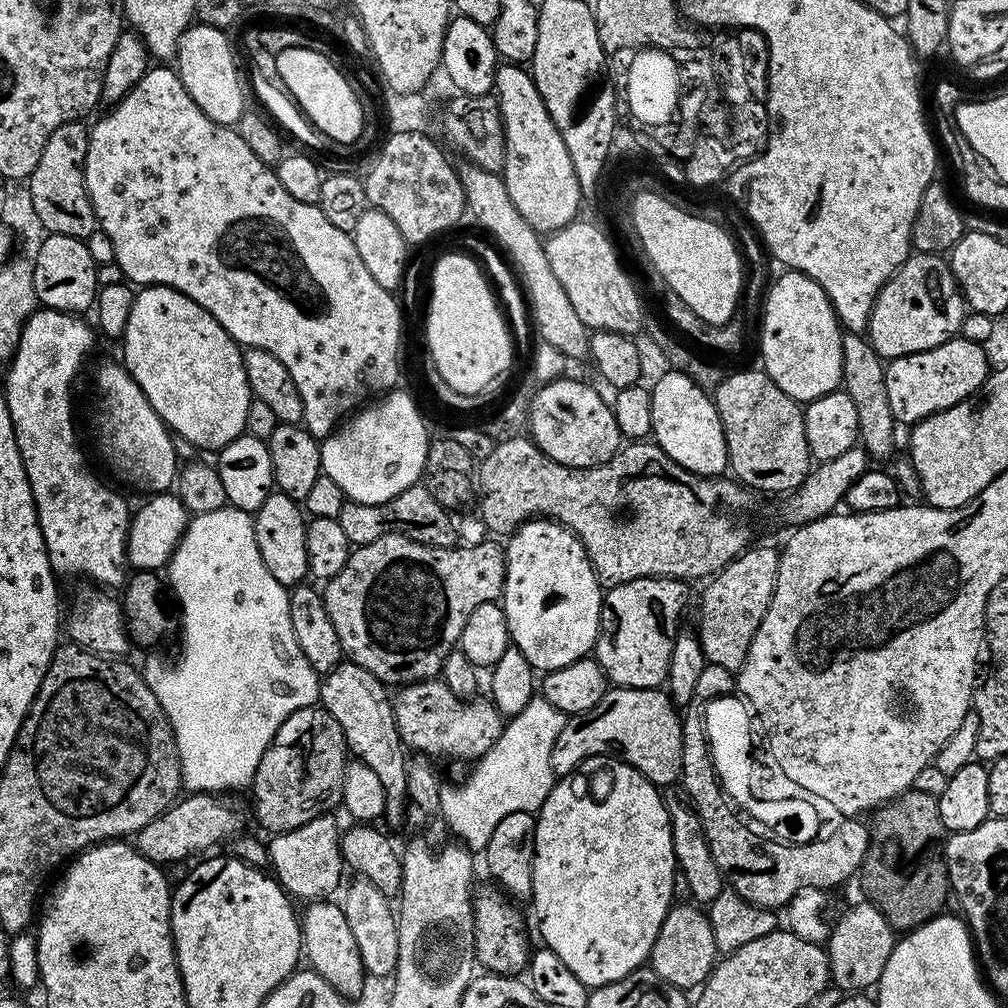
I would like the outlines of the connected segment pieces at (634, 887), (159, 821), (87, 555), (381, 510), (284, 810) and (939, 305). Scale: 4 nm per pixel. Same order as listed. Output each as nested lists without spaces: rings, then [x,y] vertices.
[[[591,756],[589,760],[581,762],[569,776],[561,776],[555,781],[536,816],[534,882],[530,904],[531,907],[536,907],[536,916],[540,919],[540,936],[544,939],[541,941],[550,950],[554,950],[554,954],[558,954],[558,958],[562,958],[562,962],[566,962],[566,966],[570,966],[570,970],[574,970],[574,974],[578,974],[580,981],[588,985],[589,989],[600,988],[636,971],[651,957],[654,938],[658,938],[658,930],[669,908],[673,907],[672,887],[677,870],[668,811],[661,789],[651,784],[637,768],[630,766],[625,760],[617,760],[615,756]]]
[[[193,792],[191,794],[185,795],[183,798],[177,799],[176,803],[172,805],[171,808],[167,808],[162,814],[158,814],[158,818],[154,818],[154,822],[146,822],[146,826],[142,826],[142,830],[138,830],[134,837],[134,847],[136,851],[142,854],[142,858],[146,858],[152,864],[158,864],[161,866],[169,866],[168,864],[176,864],[179,860],[184,860],[187,856],[192,856],[195,852],[204,852],[207,853],[209,850],[207,848],[212,848],[215,844],[220,844],[225,840],[225,842],[231,841],[233,837],[237,834],[243,833],[245,831],[244,828],[244,812],[242,809],[239,808],[238,805],[235,804],[234,801],[228,800],[232,799],[229,798],[227,795],[224,794],[209,794],[206,792]]]
[[[37,307],[32,313],[30,319],[26,322],[26,326],[20,335],[20,341],[16,347],[16,353],[10,358],[12,364],[8,368],[8,373],[4,376],[4,388],[2,394],[6,398],[6,406],[10,410],[10,418],[12,419],[12,429],[14,430],[14,438],[18,442],[18,454],[22,458],[22,466],[26,470],[26,478],[30,482],[30,490],[32,497],[36,503],[36,513],[38,514],[38,522],[42,530],[42,538],[46,542],[46,550],[50,558],[50,566],[57,577],[64,576],[85,576],[85,581],[91,582],[96,586],[103,586],[108,590],[116,590],[125,583],[126,573],[129,571],[128,563],[128,528],[132,525],[133,513],[128,512],[128,504],[111,488],[108,484],[103,484],[98,477],[92,473],[92,468],[88,465],[86,457],[80,453],[80,448],[76,445],[76,424],[72,421],[72,383],[76,380],[76,375],[80,372],[80,367],[88,360],[88,355],[92,352],[92,347],[98,341],[97,333],[94,331],[93,325],[84,321],[85,317],[80,314],[70,312],[59,312],[53,308]]]
[[[417,482],[408,489],[402,490],[396,497],[378,505],[366,505],[348,500],[342,506],[339,521],[346,538],[354,546],[366,546],[386,534],[400,532],[403,536],[409,536],[412,540],[435,548],[450,548],[457,543],[458,528],[454,520],[448,516],[451,516],[449,509],[437,502],[427,486]]]
[[[322,706],[294,710],[262,754],[250,785],[252,812],[268,834],[298,830],[314,818],[339,809],[344,799],[344,775],[350,763],[342,726]]]
[[[916,252],[909,255],[908,261],[880,288],[868,319],[866,339],[872,343],[872,348],[878,355],[884,356],[885,361],[890,361],[906,354],[934,350],[934,346],[942,346],[942,342],[953,339],[959,333],[965,315],[964,293],[960,290],[960,283],[954,278],[951,263],[935,252]]]

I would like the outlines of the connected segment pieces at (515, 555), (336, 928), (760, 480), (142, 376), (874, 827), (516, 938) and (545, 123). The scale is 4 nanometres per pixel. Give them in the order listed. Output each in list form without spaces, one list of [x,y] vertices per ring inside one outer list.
[[[533,518],[527,524],[521,524],[515,532],[511,533],[508,542],[509,544],[506,544],[504,553],[504,595],[502,597],[502,607],[506,614],[506,626],[508,627],[511,643],[518,650],[522,650],[522,654],[526,654],[526,662],[530,662],[533,669],[539,670],[541,673],[553,672],[562,666],[570,666],[570,662],[581,660],[584,656],[589,655],[595,649],[596,635],[600,632],[602,584],[596,578],[596,571],[592,569],[592,563],[588,560],[588,555],[580,539],[569,528],[565,528],[563,524],[556,523],[555,520]]]
[[[331,899],[313,900],[302,912],[302,952],[309,960],[311,971],[317,972],[339,996],[355,998],[362,990],[366,977],[362,958],[358,954],[358,942],[354,942],[354,933],[350,930],[350,922],[346,922],[346,914],[339,903],[331,904]]]
[[[763,370],[729,371],[714,389],[714,403],[726,438],[731,475],[756,494],[795,492],[814,464],[806,442],[803,407],[788,397]]]
[[[161,284],[141,287],[130,310],[130,322],[126,322],[123,344],[124,367],[172,432],[194,442],[198,450],[219,450],[245,435],[246,410],[254,397],[246,378],[241,345],[197,300]]]
[[[909,790],[880,805],[870,816],[868,852],[864,855],[858,880],[864,883],[867,899],[896,930],[920,928],[945,911],[944,903],[950,900],[948,867],[944,864],[946,829],[940,813],[940,801],[930,794]]]
[[[487,883],[482,887],[479,885],[473,895],[477,963],[493,975],[516,976],[527,967],[530,959],[524,920],[509,897],[497,885]]]
[[[504,62],[497,67],[494,95],[500,101],[500,120],[504,124],[504,185],[510,194],[510,202],[518,206],[518,214],[530,222],[530,226],[541,234],[557,232],[559,228],[573,223],[577,219],[576,211],[580,208],[582,193],[570,154],[566,154],[566,142],[554,126],[542,98],[532,81],[531,71],[527,67]]]

